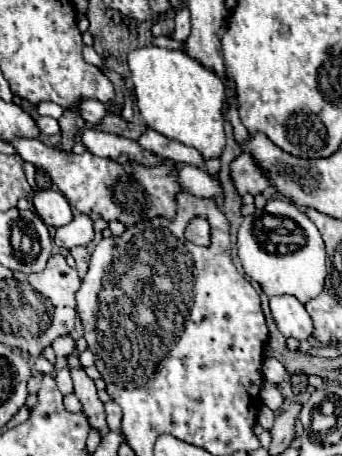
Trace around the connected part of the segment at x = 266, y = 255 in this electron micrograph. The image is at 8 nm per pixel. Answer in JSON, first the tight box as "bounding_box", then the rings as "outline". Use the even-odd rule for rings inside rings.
{"bounding_box":[238,199,326,303],"outline":[[[286,199],[268,201],[262,211],[256,211],[250,217],[244,217],[238,229],[238,259],[244,267],[244,273],[256,281],[268,297],[276,295],[292,295],[300,303],[308,303],[310,299],[318,297],[324,289],[326,279],[326,251],[324,241],[316,225],[296,209],[294,203]],[[284,223],[294,223],[288,229]]]}

